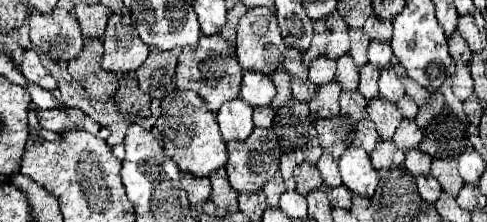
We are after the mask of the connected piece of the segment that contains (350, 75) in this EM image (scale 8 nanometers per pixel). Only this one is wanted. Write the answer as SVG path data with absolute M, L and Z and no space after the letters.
M342 56L338 60L338 68L336 68L336 80L342 84L344 92L356 92L356 84L358 84L358 68L354 64L354 60L350 56Z

